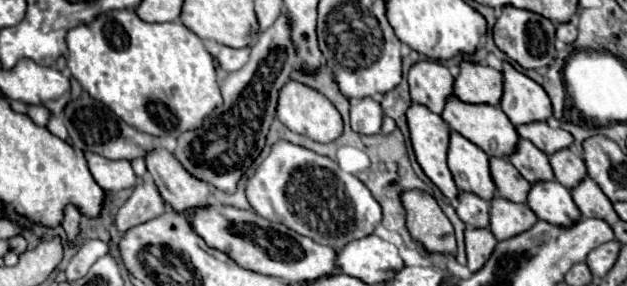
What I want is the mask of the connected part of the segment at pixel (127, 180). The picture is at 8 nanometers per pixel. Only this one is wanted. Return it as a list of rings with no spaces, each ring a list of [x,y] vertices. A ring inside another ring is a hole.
[[[85,153],[87,157],[87,163],[89,163],[89,169],[95,177],[95,181],[107,191],[107,193],[117,193],[121,189],[129,189],[129,187],[135,187],[137,183],[137,175],[131,167],[129,161],[111,161],[111,159],[105,159],[97,153]]]

